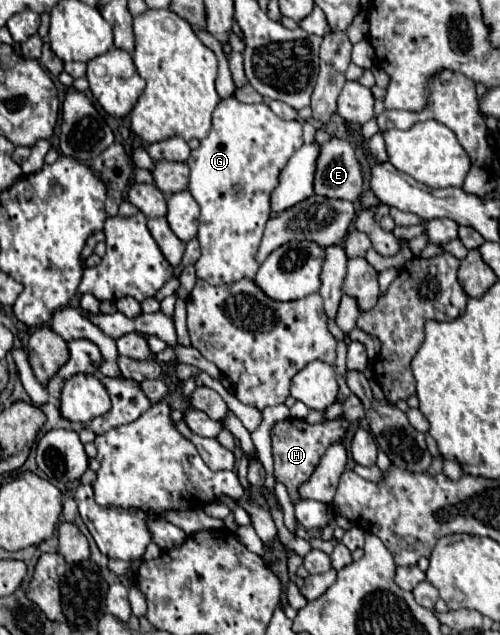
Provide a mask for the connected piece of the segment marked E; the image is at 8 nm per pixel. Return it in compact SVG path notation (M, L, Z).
M331 139L321 145L315 173L315 193L331 199L355 201L361 195L363 175L355 149L345 139Z

